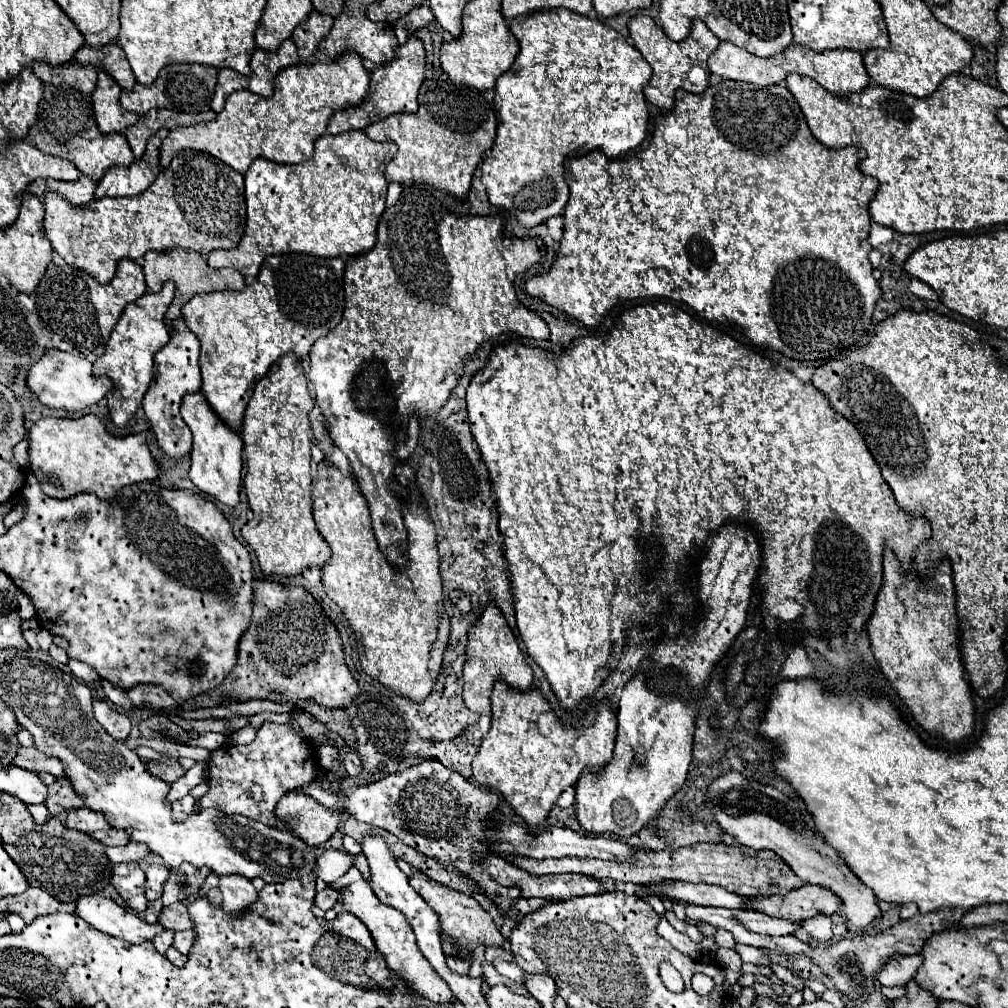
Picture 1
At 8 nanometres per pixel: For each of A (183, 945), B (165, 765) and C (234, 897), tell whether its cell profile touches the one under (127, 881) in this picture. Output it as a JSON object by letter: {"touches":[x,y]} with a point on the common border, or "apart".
{"A":"apart","B":"apart","C":"apart"}

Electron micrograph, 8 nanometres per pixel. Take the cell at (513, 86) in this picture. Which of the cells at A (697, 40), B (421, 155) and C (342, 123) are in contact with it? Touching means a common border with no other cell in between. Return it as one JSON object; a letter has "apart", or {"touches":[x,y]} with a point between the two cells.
{"A":{"touches":[649,66]},"B":{"touches":[495,133]},"C":"apart"}

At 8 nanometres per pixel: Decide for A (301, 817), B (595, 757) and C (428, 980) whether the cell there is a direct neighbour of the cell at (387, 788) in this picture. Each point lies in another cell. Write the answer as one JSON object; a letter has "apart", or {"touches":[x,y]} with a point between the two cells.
{"A":{"touches":[319,802]},"B":{"touches":[488,789]},"C":"apart"}

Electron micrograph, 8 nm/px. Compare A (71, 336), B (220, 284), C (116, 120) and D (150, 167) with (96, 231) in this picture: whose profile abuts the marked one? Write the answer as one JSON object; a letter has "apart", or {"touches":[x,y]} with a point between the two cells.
{"A":{"touches":[94,278]},"B":{"touches":[172,248]},"C":"apart","D":{"touches":[130,196]}}

